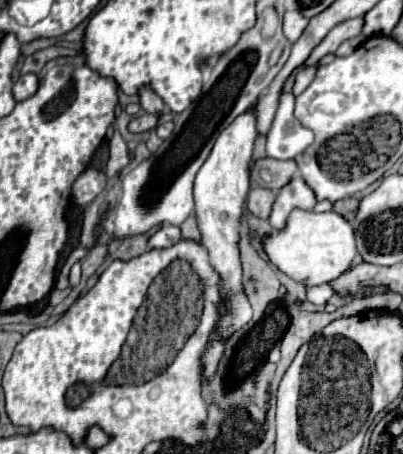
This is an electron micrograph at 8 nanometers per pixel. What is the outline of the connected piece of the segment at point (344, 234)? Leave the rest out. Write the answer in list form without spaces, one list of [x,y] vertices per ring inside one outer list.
[[[299,208],[289,214],[283,230],[263,234],[261,246],[269,260],[281,272],[285,272],[287,276],[305,286],[317,286],[337,278],[339,274],[343,274],[343,270],[347,270],[353,264],[353,258],[357,256],[353,228],[343,216],[335,212],[317,214]]]

